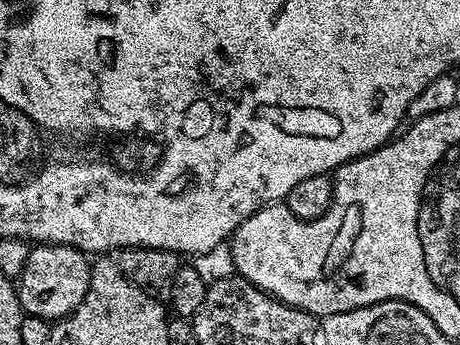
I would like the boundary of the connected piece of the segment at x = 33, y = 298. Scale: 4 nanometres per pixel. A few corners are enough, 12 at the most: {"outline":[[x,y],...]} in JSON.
{"outline":[[35,244],[17,279],[27,314],[62,320],[85,300],[91,262]]}

